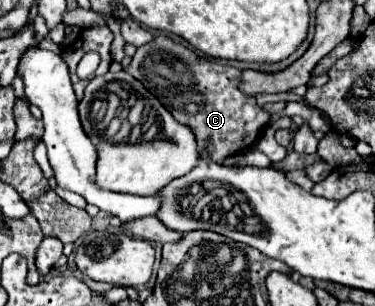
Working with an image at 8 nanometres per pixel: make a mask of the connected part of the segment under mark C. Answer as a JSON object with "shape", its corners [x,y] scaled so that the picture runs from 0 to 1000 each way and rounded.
{"shape":[[[437,114],[368,154],[336,232],[379,265],[475,402],[517,428],[528,487],[539,487],[544,467],[565,467],[560,493],[571,526],[597,526],[608,507],[672,487],[699,415],[709,415],[720,389],[720,376],[683,343],[677,317],[651,310],[635,291],[640,225],[597,219],[544,186],[533,193],[512,160],[464,141]]]}

